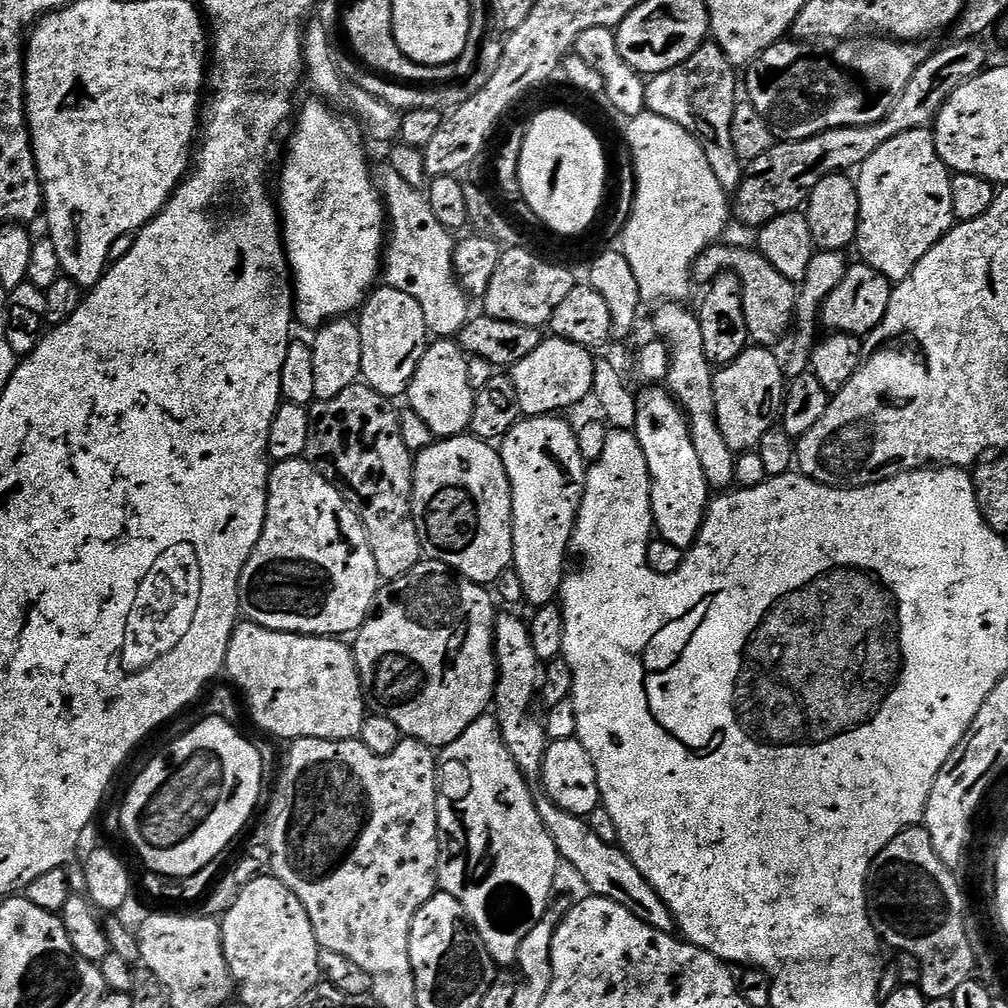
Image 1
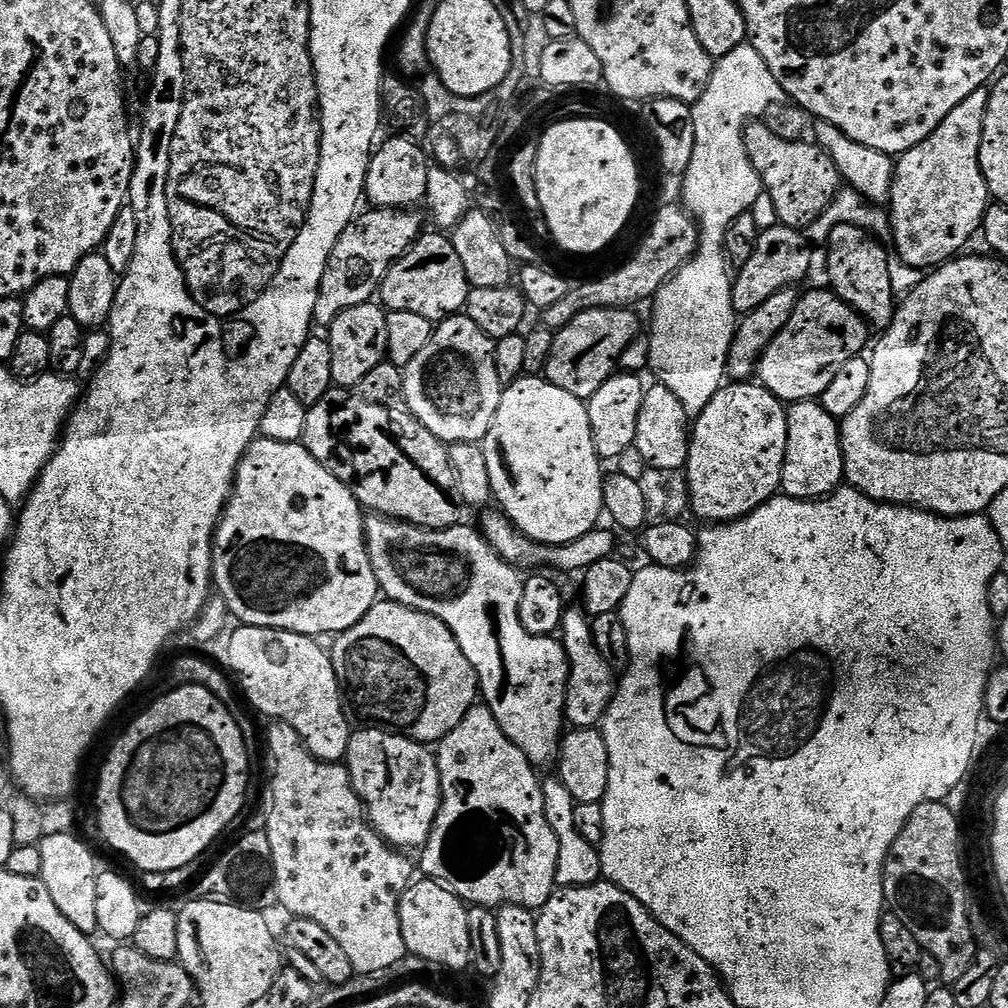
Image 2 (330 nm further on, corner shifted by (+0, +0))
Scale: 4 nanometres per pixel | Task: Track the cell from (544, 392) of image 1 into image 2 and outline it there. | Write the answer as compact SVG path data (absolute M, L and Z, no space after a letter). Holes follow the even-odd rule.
M595 308L578 314L574 322L555 333L554 346L543 375L554 386L562 386L562 390L586 402L594 390L617 371L622 350L641 335L642 328L636 314L630 308Z

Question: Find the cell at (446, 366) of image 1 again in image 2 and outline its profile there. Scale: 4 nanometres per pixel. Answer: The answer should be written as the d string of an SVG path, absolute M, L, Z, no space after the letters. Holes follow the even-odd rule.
M466 314L449 316L435 325L430 342L402 369L404 373L404 402L408 409L438 437L448 444L458 442L480 442L490 430L494 422L494 414L498 414L500 399L505 385L500 382L498 366L496 365L496 346L491 336L478 330L474 322Z

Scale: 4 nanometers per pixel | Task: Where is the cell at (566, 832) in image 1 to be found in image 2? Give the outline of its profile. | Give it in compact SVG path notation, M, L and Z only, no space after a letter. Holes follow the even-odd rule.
M372 514L364 521L364 537L368 543L370 562L374 566L374 574L381 593L396 604L401 604L407 608L416 608L419 612L425 612L434 618L438 618L452 631L458 646L462 646L462 654L466 654L470 666L474 666L478 692L482 697L483 703L492 711L494 718L502 726L506 736L514 742L514 746L518 746L518 750L522 750L522 754L526 754L526 758L532 763L532 767L537 770L543 770L547 764L555 765L559 761L560 745L566 732L564 696L568 693L568 655L563 643L555 635L535 636L523 629L522 622L519 621L519 606L522 602L525 577L518 571L517 565L508 563L483 534L475 527L468 527L467 523L462 523L455 524L452 528L419 528L401 520L391 520L388 516Z

